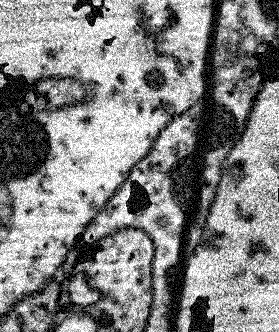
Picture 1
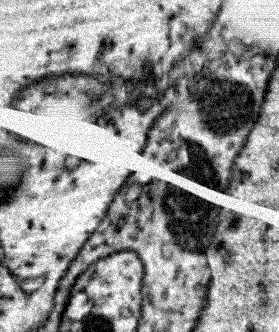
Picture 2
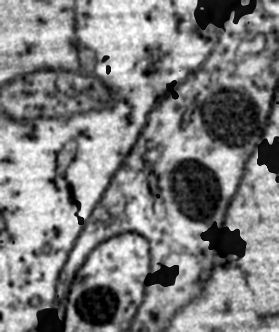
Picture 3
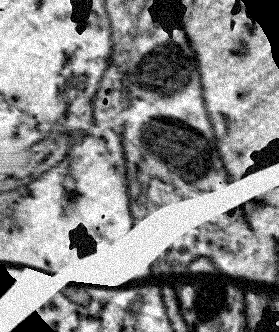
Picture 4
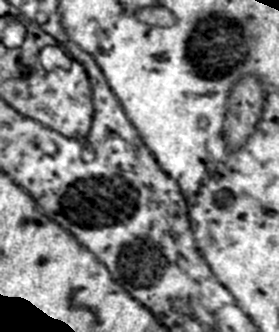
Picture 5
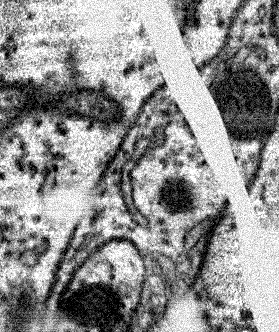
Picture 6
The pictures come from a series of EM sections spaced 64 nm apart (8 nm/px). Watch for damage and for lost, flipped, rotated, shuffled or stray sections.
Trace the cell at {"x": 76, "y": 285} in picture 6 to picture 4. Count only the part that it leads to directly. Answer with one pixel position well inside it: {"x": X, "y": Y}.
{"x": 217, "y": 318}

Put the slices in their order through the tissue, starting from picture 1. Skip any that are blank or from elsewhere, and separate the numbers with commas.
1, 5, 2, 4, 3, 6

